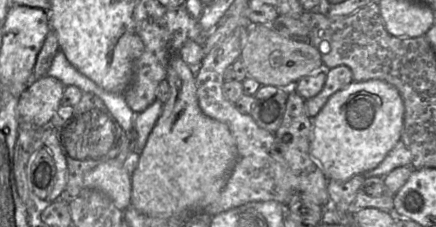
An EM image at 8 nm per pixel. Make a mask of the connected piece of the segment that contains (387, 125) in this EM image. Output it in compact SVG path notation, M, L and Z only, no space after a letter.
M382 80L353 81L330 97L313 119L310 154L328 180L346 182L377 168L401 140L404 126L404 103L398 90Z

